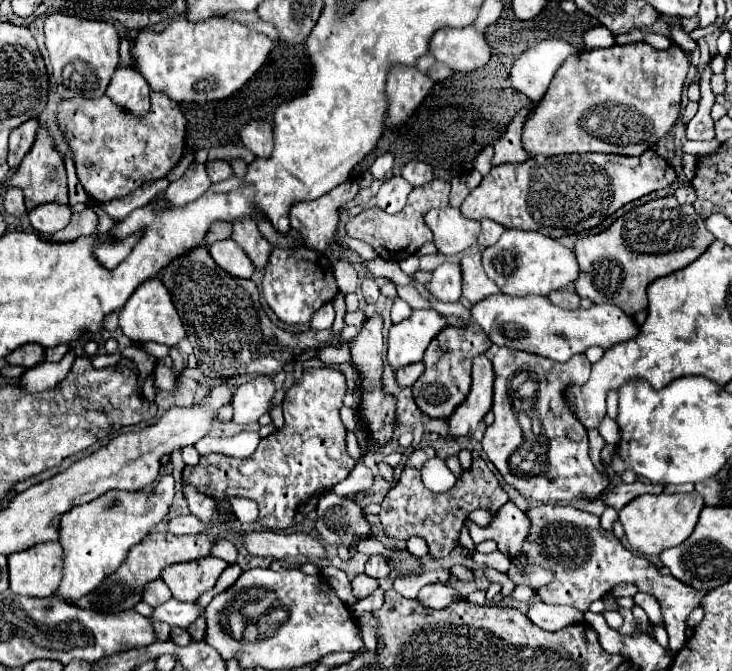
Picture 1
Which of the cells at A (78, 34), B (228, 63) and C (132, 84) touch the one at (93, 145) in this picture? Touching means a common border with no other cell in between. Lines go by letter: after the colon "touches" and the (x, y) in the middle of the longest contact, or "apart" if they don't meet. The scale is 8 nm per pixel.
A: touches (83, 97)
B: touches (167, 96)
C: touches (128, 112)

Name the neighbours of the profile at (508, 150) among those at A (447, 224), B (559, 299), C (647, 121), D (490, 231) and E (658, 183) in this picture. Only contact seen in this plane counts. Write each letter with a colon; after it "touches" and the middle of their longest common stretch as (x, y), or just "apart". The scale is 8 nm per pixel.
A: apart
B: apart
C: touches (521, 132)
D: apart
E: touches (511, 162)

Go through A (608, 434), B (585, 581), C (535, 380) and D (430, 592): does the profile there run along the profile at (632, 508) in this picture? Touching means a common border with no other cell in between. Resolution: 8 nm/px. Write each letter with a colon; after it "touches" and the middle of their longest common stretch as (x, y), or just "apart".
A: apart
B: touches (639, 553)
C: apart
D: apart

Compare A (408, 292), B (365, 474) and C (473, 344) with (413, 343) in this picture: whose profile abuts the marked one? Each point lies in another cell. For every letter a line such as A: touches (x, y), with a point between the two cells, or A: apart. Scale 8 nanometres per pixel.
A: touches (422, 308)
B: apart
C: touches (431, 341)

